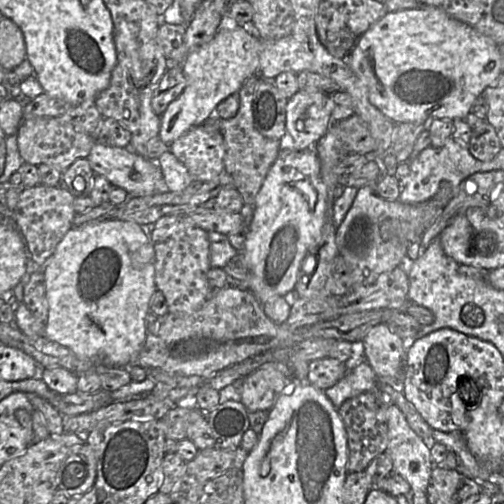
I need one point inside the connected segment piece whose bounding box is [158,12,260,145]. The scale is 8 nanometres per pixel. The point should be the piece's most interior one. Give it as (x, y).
(214, 71)

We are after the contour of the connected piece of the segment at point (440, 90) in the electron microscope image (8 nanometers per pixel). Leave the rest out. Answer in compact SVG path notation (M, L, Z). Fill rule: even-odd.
M436 7L404 9L395 12L387 12L385 16L375 22L357 41L353 50L347 57L350 68L361 79L367 88L368 98L371 104L378 108L385 116L396 124L421 123L429 124L434 119L463 119L471 112L475 99L494 82L501 74L501 58L499 45L491 38L479 33L471 26L451 17L442 9Z

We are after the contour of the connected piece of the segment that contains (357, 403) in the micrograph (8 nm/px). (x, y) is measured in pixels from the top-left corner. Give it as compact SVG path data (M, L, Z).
M363 392L345 400L337 409L347 432L347 473L364 471L377 455L386 451L389 443L386 407L371 392Z

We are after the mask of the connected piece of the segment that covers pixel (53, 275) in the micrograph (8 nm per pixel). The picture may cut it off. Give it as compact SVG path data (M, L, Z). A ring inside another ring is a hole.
M106 219L99 222L88 222L80 226L72 226L58 243L53 254L42 267L45 278L45 296L48 307L44 336L70 349L81 360L94 361L94 365L106 367L127 367L136 359L142 349L146 336L146 316L149 313L151 298L157 290L155 285L155 253L150 241L150 225L139 225L132 221Z

